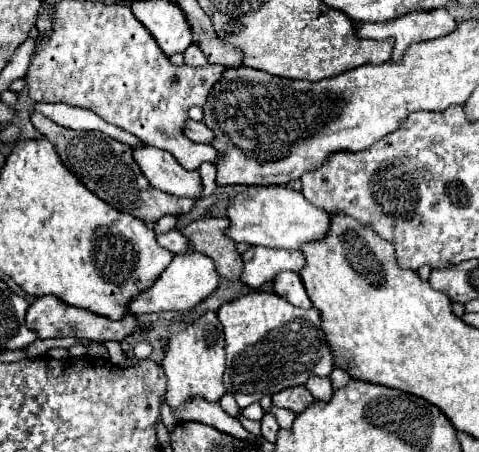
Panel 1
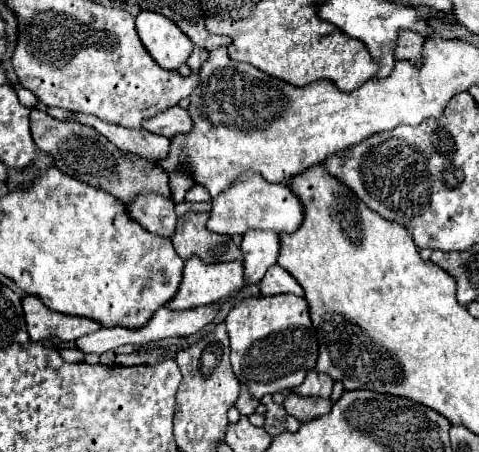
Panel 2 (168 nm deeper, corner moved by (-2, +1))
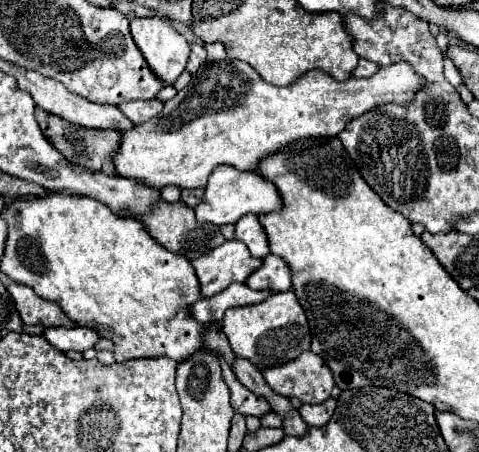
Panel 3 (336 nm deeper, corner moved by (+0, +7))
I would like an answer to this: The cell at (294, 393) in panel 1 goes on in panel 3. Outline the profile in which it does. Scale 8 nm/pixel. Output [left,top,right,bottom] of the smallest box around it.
[299,397,337,425]

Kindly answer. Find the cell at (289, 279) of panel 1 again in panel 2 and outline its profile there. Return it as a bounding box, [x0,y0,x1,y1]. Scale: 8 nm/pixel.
[259,265,303,297]

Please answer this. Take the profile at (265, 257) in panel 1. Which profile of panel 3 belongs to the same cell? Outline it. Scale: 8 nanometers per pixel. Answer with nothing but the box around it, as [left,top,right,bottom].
[235,215,269,259]

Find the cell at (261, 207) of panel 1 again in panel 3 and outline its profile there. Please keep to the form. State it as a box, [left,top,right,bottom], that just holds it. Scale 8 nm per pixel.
[195,165,283,225]

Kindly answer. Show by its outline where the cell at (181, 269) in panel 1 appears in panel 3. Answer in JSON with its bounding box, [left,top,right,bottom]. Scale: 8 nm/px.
[191,241,261,297]

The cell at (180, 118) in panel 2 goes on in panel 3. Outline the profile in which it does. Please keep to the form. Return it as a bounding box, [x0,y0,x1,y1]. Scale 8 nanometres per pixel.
[119,99,163,125]

